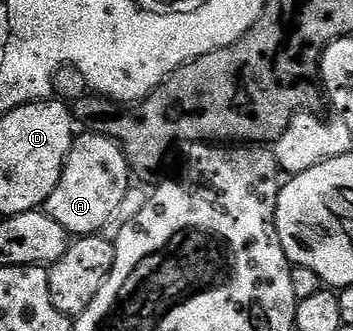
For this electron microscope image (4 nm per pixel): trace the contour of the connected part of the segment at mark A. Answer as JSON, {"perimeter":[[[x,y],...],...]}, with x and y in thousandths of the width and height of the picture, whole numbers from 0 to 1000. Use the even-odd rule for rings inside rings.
{"perimeter":[[[241,402],[210,411],[167,553],[130,601],[125,640],[198,710],[275,710],[326,650],[371,562],[371,514],[340,435],[317,411]]]}

